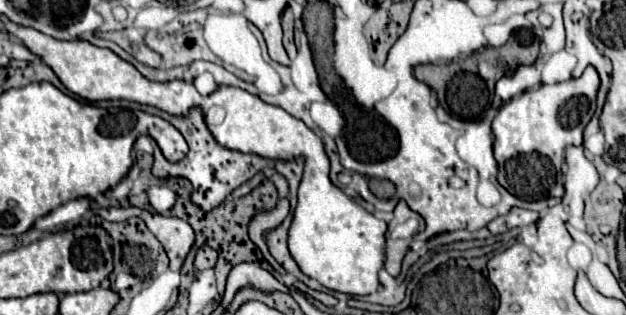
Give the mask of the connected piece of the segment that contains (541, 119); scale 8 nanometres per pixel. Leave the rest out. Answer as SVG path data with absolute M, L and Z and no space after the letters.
M588 66L580 78L526 90L498 110L492 122L494 156L498 162L498 182L510 194L522 200L542 200L558 194L564 148L568 144L582 144L584 126L596 110L598 86L598 72Z

